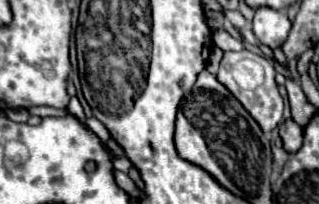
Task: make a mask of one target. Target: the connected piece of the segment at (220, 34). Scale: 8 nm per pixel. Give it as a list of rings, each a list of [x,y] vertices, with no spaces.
[[[224,28],[214,30],[212,38],[214,38],[214,44],[216,44],[218,48],[222,48],[224,52],[228,52],[228,50],[242,50],[242,48],[244,48],[244,46],[242,46],[242,40],[240,40],[240,38],[232,38]]]

